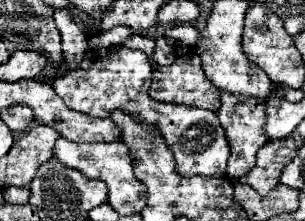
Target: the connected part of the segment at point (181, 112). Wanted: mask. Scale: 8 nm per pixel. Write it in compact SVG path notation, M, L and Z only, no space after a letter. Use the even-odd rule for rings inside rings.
M104 48L90 50L80 68L68 72L62 78L54 80L56 94L64 100L64 104L76 112L108 118L114 110L130 112L130 116L140 118L140 124L146 128L158 128L160 136L166 140L168 148L174 154L176 170L182 176L226 176L226 162L230 156L230 146L224 136L224 128L218 122L216 112L202 110L194 106L176 106L162 104L148 96L152 79L150 58L140 50L130 48Z

